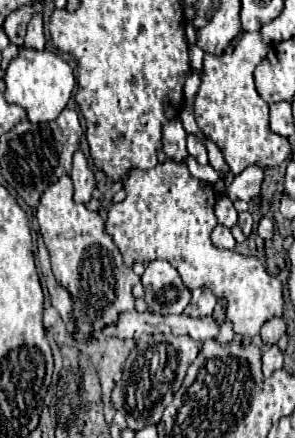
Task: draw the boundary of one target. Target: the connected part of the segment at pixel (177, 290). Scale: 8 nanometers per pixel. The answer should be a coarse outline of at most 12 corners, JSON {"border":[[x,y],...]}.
{"border":[[167,260],[141,280],[151,312],[181,314],[191,290]]}

